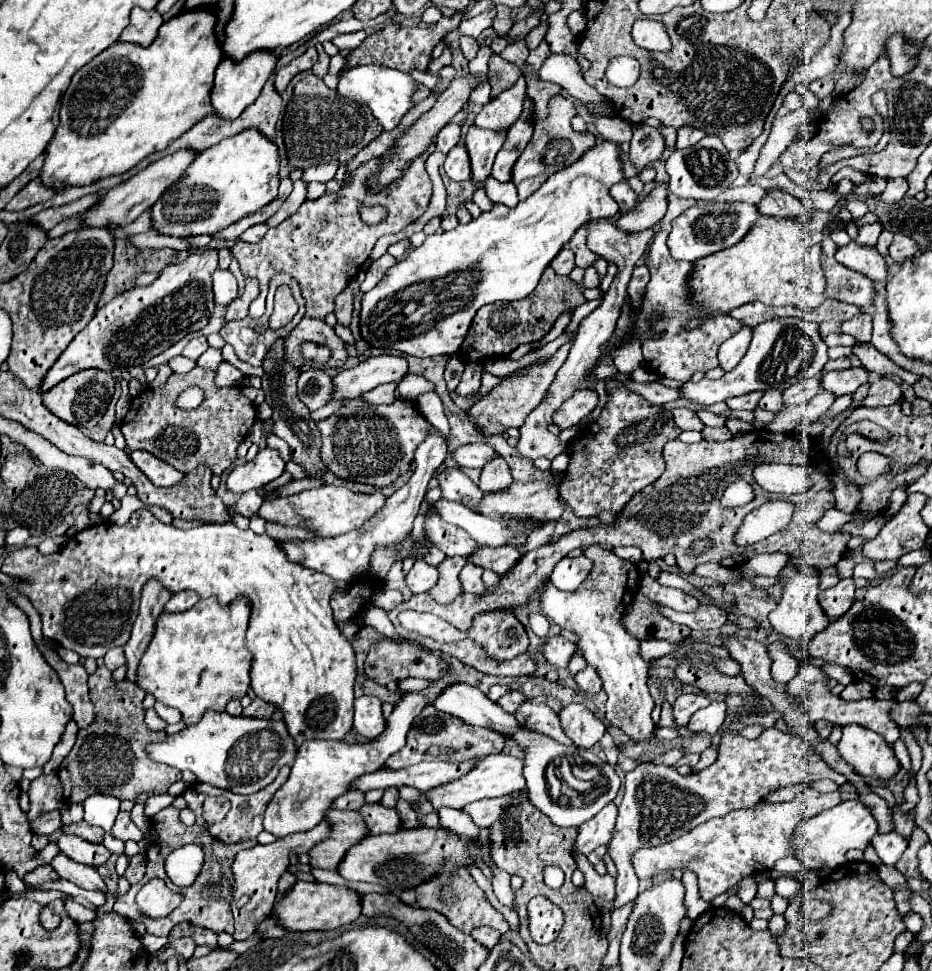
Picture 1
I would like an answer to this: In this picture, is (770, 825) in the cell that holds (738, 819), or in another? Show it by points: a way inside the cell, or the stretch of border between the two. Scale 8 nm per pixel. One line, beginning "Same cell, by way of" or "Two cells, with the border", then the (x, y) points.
Same cell, by way of (759, 820)

